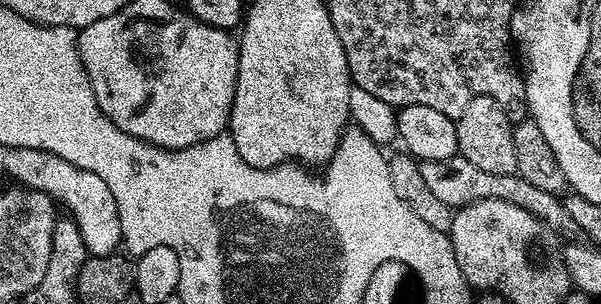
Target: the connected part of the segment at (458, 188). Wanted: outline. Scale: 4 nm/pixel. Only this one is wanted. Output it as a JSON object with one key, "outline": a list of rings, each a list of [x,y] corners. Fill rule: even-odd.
{"outline":[[[459,154],[448,157],[444,161],[423,159],[419,162],[418,168],[420,174],[424,176],[424,182],[428,184],[428,190],[432,192],[432,197],[436,197],[436,201],[444,201],[444,205],[452,209],[467,207],[476,201],[488,201],[489,199],[508,201],[512,205],[520,205],[520,209],[528,209],[528,213],[535,215],[559,236],[565,237],[565,235],[575,234],[578,231],[576,221],[568,217],[566,206],[559,196],[544,193],[544,189],[536,189],[536,185],[528,185],[528,181],[524,181],[517,173],[512,175],[487,173],[485,169],[472,165],[472,161],[468,161]]]}

